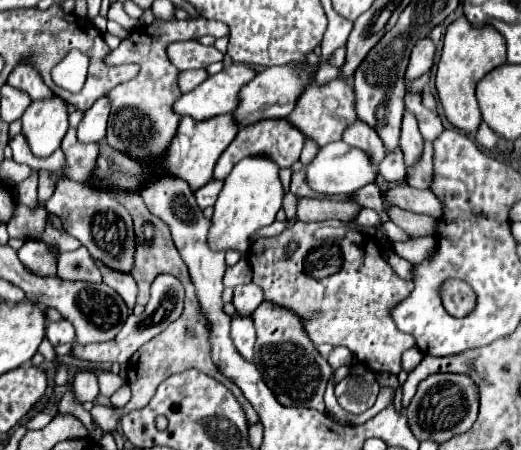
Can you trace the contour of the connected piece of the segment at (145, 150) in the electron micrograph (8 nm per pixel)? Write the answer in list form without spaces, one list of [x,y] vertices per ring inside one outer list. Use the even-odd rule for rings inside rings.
[[[170,19],[170,21],[154,21],[152,25],[142,25],[134,29],[126,39],[120,41],[120,45],[106,57],[108,65],[122,65],[122,63],[138,63],[140,73],[114,87],[108,93],[108,99],[112,101],[112,113],[108,119],[108,135],[106,143],[110,147],[116,147],[116,151],[124,151],[126,155],[132,155],[134,161],[144,163],[148,167],[158,167],[160,161],[164,161],[164,155],[168,151],[168,143],[172,143],[172,137],[178,131],[180,115],[172,111],[172,103],[182,95],[178,87],[178,75],[180,69],[172,65],[168,59],[168,45],[176,41],[194,41],[202,35],[212,35],[219,39],[229,35],[229,27],[218,21],[208,19]]]

